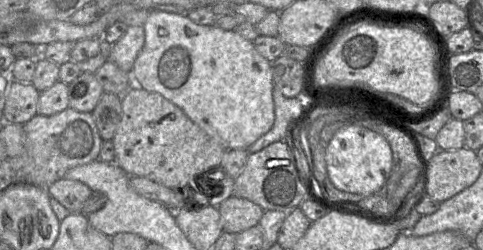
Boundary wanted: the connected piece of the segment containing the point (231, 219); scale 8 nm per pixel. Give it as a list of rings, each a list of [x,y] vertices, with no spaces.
[[[230,196],[217,206],[223,232],[239,234],[251,227],[257,226],[264,214],[264,209],[252,201]]]

